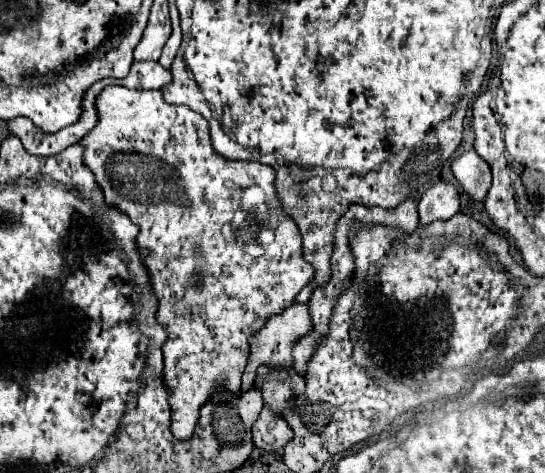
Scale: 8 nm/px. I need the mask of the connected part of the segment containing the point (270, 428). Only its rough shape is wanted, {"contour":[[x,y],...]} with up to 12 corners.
{"contour":[[262,408],[252,426],[254,446],[266,452],[292,440],[286,420]]}

